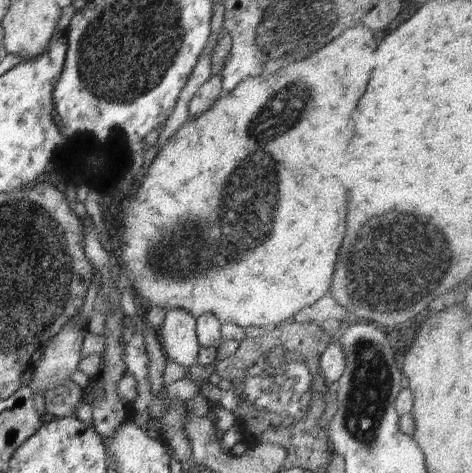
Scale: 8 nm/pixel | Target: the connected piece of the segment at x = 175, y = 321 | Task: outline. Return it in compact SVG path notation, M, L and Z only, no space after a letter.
M185 310L168 311L158 333L163 351L170 361L185 367L197 364L200 346L192 315Z

